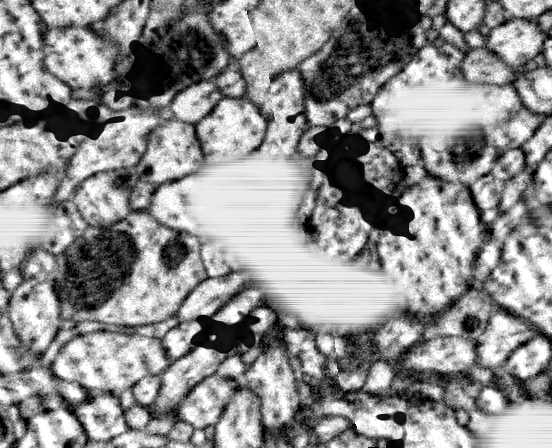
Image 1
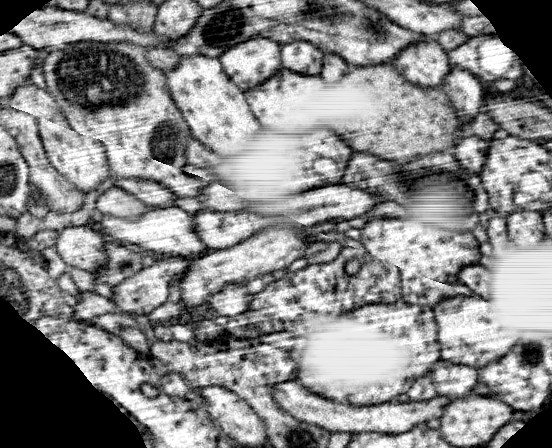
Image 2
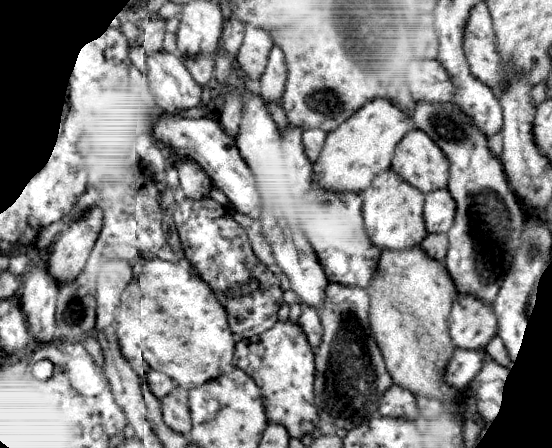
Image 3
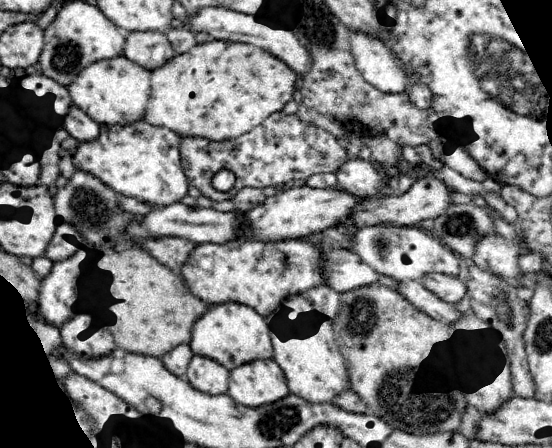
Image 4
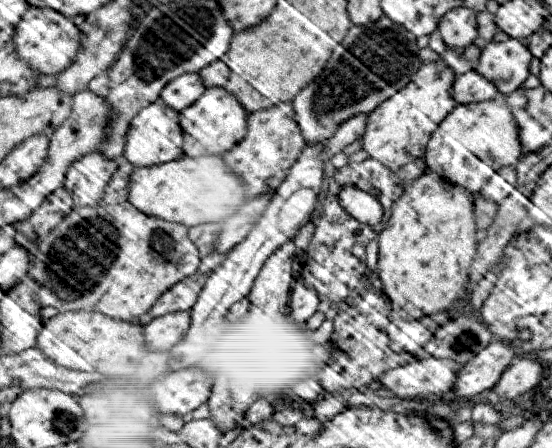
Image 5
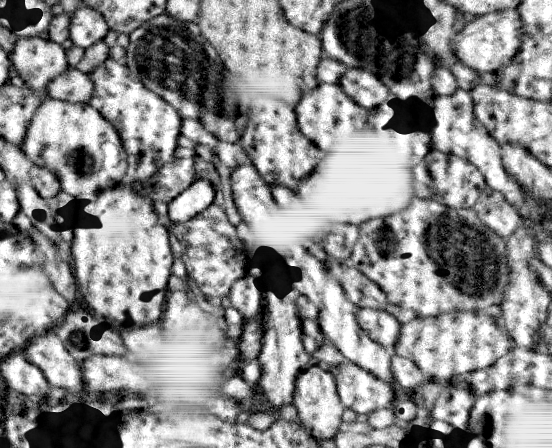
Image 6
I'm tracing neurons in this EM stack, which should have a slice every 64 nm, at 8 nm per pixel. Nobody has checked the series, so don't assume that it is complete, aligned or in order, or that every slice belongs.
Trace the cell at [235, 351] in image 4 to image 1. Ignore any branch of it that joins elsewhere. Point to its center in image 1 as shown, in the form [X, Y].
[235, 131]

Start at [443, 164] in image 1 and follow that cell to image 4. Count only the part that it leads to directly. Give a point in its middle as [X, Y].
[113, 89]

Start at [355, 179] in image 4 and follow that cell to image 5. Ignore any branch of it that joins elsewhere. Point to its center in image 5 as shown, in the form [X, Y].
[305, 301]

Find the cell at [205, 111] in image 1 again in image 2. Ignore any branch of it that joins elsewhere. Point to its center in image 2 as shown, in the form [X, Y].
[306, 60]

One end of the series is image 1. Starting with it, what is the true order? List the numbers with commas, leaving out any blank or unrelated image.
1, 6, 5, 3, 2, 4

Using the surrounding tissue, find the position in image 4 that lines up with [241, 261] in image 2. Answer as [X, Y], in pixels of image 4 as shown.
[331, 204]

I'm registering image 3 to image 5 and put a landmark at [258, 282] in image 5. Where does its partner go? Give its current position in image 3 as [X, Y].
[239, 163]

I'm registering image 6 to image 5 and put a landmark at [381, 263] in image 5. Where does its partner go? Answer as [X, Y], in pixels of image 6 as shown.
[170, 263]

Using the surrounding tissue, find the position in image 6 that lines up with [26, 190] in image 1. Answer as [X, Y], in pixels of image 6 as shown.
[530, 174]

